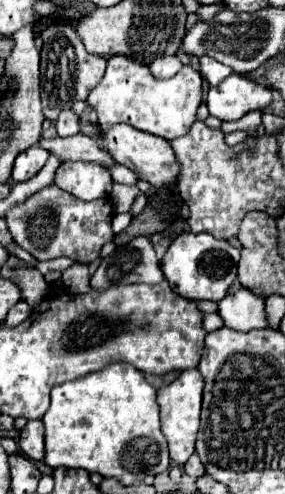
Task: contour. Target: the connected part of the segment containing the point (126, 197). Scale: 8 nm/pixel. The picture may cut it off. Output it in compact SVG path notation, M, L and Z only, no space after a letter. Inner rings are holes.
M114 184L112 192L110 192L110 200L114 202L114 210L116 212L126 212L132 202L136 200L136 196L140 196L142 192L136 186L124 186L124 184Z

